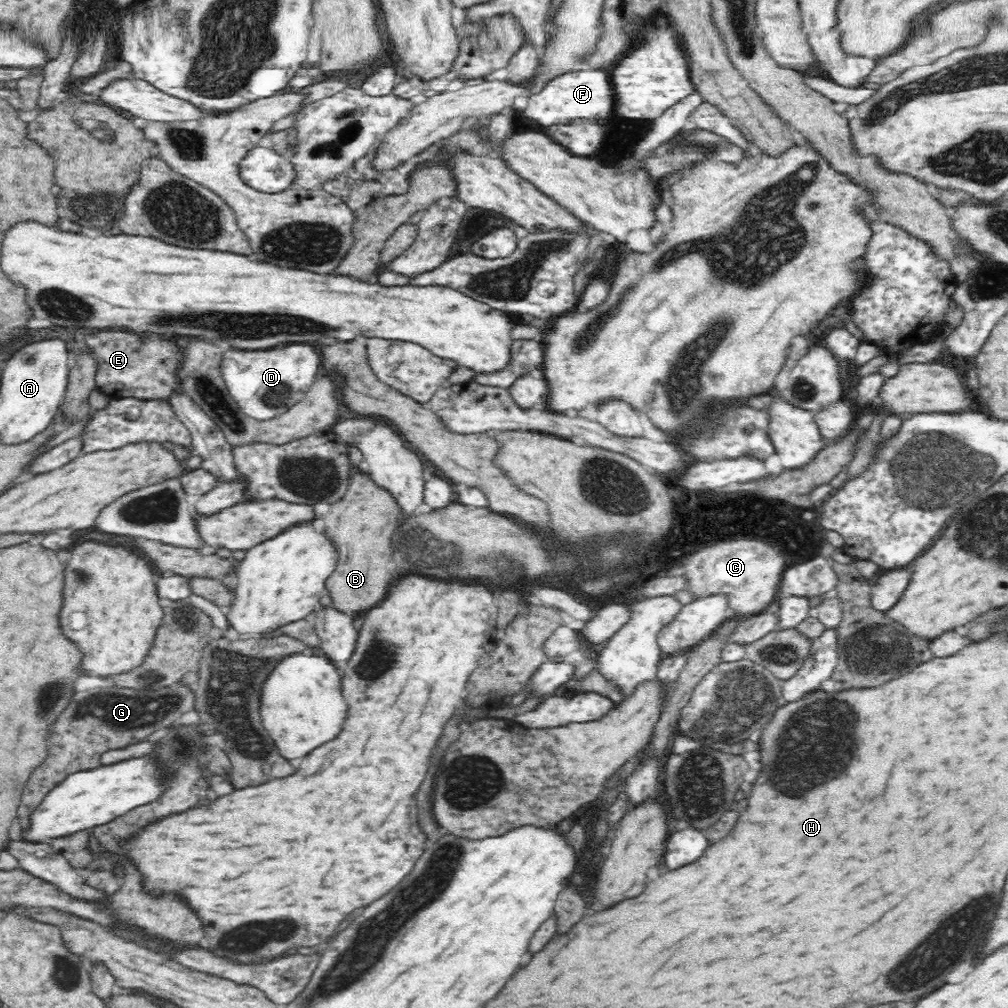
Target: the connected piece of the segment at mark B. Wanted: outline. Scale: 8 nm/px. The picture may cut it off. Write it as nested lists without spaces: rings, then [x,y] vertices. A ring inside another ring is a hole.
[[[366,472],[365,474],[351,474],[345,495],[338,502],[330,504],[329,512],[324,514],[321,520],[326,527],[326,537],[330,538],[330,543],[338,552],[338,562],[334,572],[326,579],[327,592],[332,599],[331,606],[334,609],[348,614],[348,612],[366,610],[366,606],[370,606],[371,609],[377,605],[376,602],[380,602],[384,594],[382,590],[386,590],[386,582],[394,578],[386,564],[392,560],[392,554],[394,554],[394,550],[390,550],[390,537],[394,534],[399,513],[400,507],[390,495],[390,491],[376,485]]]

